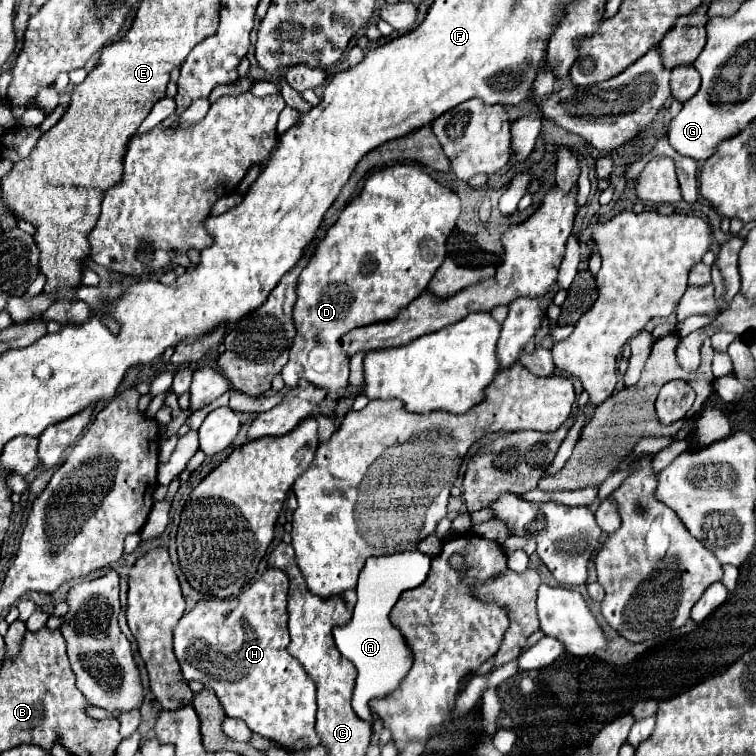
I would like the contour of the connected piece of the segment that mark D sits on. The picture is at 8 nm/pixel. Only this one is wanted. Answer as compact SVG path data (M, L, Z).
M395 165L373 173L363 191L341 211L339 219L319 245L313 261L299 275L297 303L293 309L297 335L289 349L289 363L281 371L285 385L294 388L299 379L307 379L311 385L329 393L345 389L349 379L349 357L343 355L341 337L355 327L395 319L401 307L407 307L427 289L433 273L443 263L445 241L453 231L459 213L459 197L415 165Z

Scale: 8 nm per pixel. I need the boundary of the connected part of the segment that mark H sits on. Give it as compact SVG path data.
M267 569L261 579L258 579L252 585L248 586L247 591L243 591L241 595L237 597L225 598L225 599L215 599L215 597L210 597L207 599L203 598L193 611L189 611L175 627L173 631L173 651L175 651L175 657L179 661L179 667L181 667L181 673L187 681L195 679L199 683L203 683L207 689L213 689L219 703L223 705L225 713L229 717L237 717L237 719L243 719L247 723L247 727L253 731L253 733L259 733L263 735L265 739L271 739L275 743L279 743L281 747L289 749L289 751L303 751L303 749L311 749L315 745L319 745L319 739L317 739L317 733L313 729L315 725L315 683L307 677L307 673L303 671L303 667L289 655L287 651L287 645L289 645L289 631L287 631L287 621L289 621L289 613L287 613L287 589L289 589L289 583L287 583L287 575L277 571L277 569Z

